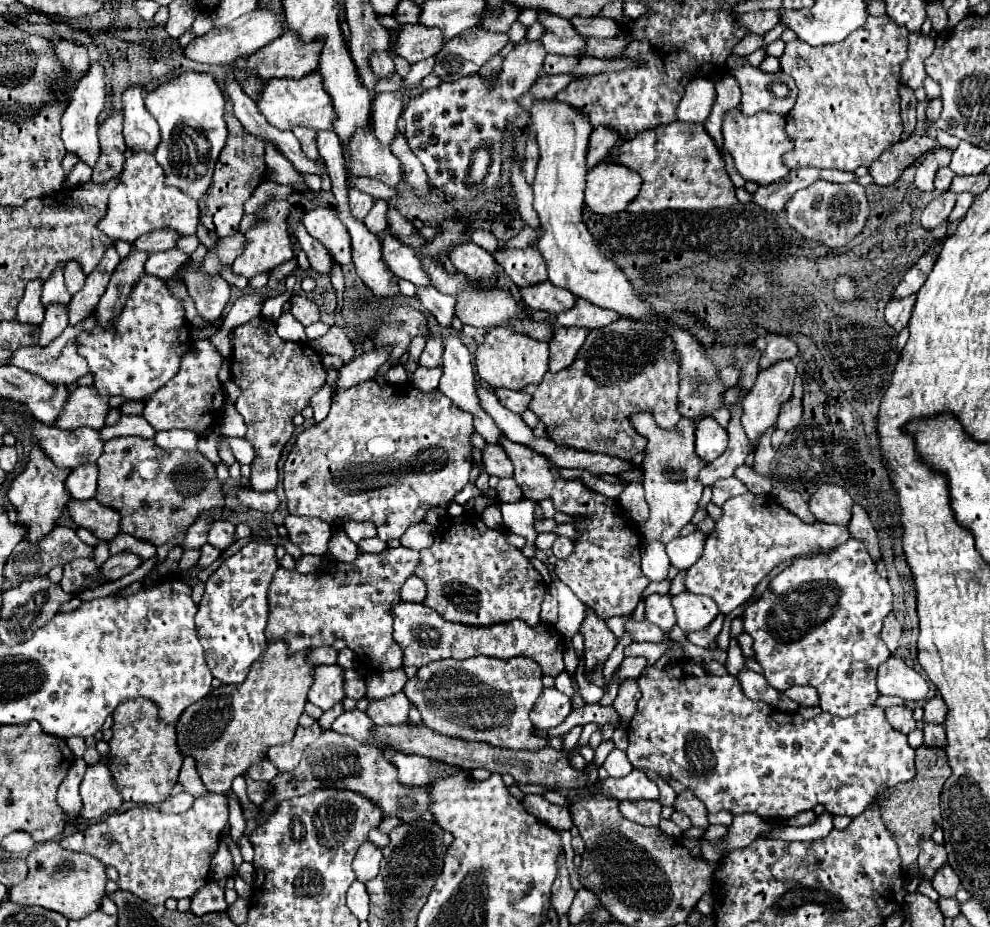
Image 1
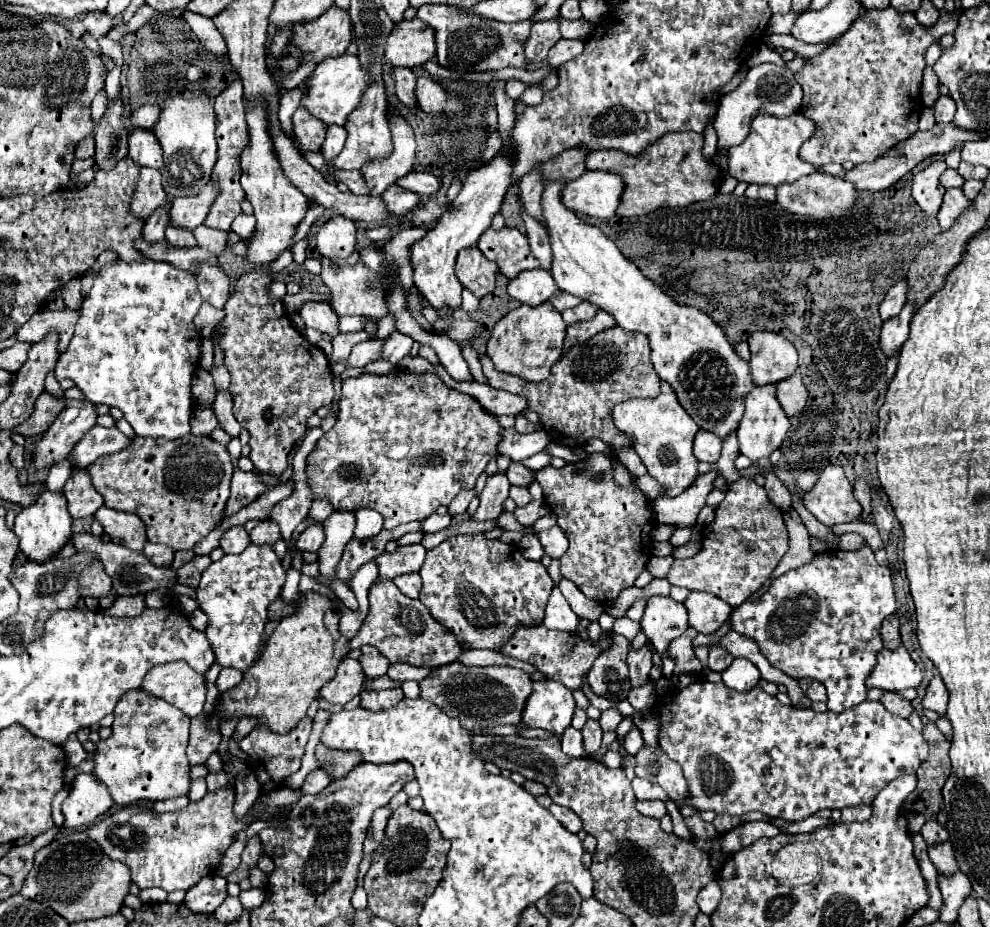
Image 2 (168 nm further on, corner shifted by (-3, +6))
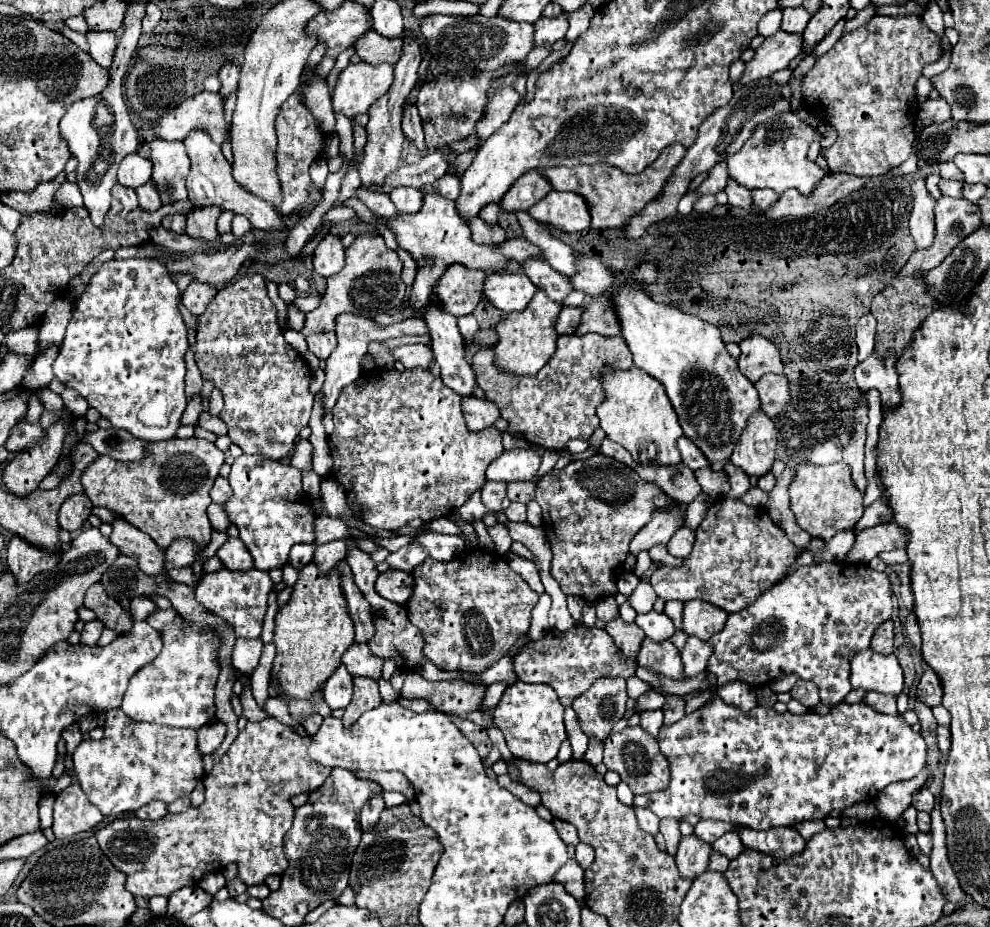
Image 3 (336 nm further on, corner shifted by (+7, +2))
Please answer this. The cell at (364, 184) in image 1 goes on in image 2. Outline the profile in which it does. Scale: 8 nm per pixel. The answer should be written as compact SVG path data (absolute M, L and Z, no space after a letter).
M408 172L404 178L400 178L396 182L400 188L404 190L410 190L410 192L416 192L418 196L428 196L428 194L434 194L442 188L442 180L436 178L434 174L430 172Z

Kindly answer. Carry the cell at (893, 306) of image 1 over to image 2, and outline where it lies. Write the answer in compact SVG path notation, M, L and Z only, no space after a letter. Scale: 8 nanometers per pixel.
M904 306L902 312L896 318L892 318L892 322L886 322L882 326L880 350L886 354L886 358L892 358L902 350L902 344L908 340L908 326L912 316L912 306Z

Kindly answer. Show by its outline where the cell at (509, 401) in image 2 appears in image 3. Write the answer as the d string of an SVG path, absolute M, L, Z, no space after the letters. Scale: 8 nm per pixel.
M476 396L462 398L462 412L472 432L486 428L500 418L498 406L494 406L494 402L490 402L488 398L476 398Z

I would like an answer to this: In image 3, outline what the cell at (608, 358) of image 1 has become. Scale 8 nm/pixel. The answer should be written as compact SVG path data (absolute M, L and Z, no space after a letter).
M598 334L586 336L560 336L556 352L550 362L538 372L536 378L502 374L494 368L494 352L482 348L472 356L472 370L476 384L484 390L486 398L496 402L502 418L510 422L508 432L522 440L546 450L564 450L574 438L590 440L598 428L596 408L606 400L602 386L602 370L628 370L632 366L630 350L622 336L604 338Z

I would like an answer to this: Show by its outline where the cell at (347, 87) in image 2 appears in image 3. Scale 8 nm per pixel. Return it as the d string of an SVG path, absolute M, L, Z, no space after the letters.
M368 62L348 64L332 90L332 110L348 118L368 112L368 108L388 92L392 84L394 66L372 66Z

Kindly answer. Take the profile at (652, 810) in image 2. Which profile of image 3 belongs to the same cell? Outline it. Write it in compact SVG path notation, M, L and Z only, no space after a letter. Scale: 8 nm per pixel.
M636 808L636 818L638 818L638 824L644 832L648 834L656 834L658 832L658 816L656 814L650 814L650 810L642 810L642 808Z

